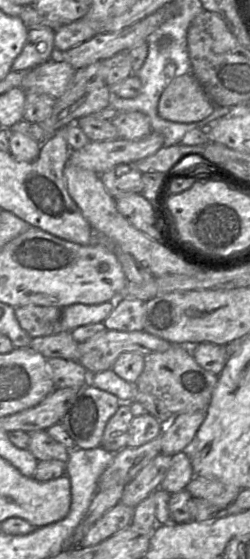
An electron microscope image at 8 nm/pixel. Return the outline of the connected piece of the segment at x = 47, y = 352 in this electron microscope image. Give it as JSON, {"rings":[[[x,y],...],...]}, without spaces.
{"rings":[[[62,331],[50,336],[32,338],[29,347],[46,359],[63,358],[78,361],[78,344],[71,331]]]}

